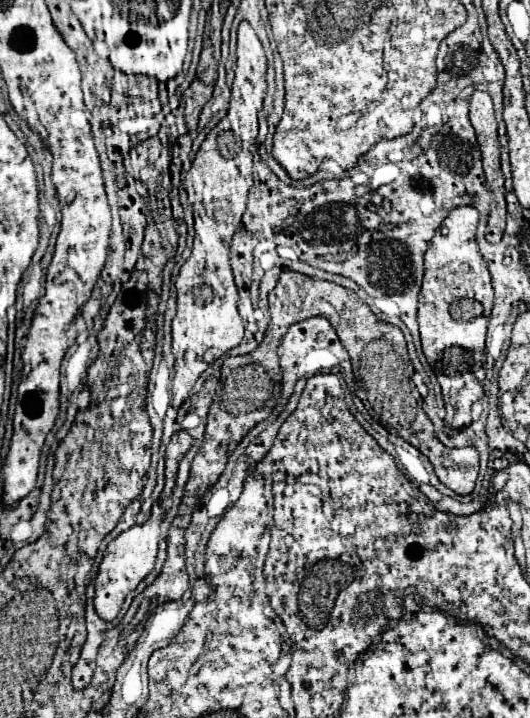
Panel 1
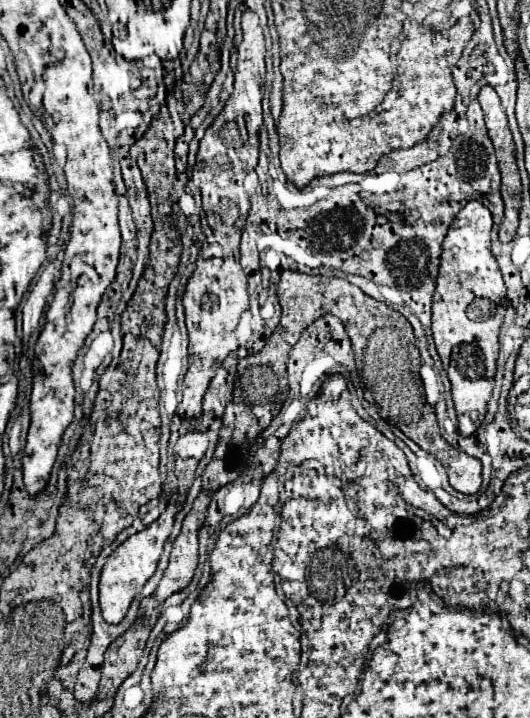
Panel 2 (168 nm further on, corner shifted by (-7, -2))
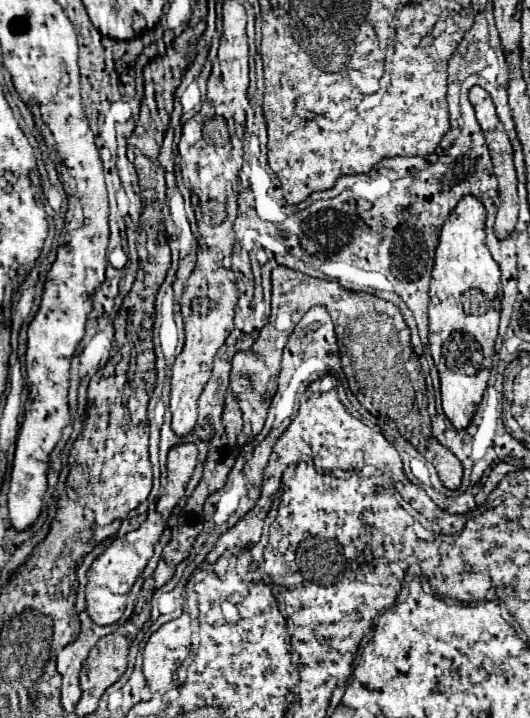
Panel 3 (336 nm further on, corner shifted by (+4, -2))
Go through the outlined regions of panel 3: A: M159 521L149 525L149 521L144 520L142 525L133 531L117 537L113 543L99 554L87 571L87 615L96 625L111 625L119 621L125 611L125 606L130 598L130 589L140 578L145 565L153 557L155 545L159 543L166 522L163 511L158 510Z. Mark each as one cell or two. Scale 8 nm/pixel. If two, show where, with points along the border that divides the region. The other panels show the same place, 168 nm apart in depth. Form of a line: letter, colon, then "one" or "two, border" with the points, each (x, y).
A: one

